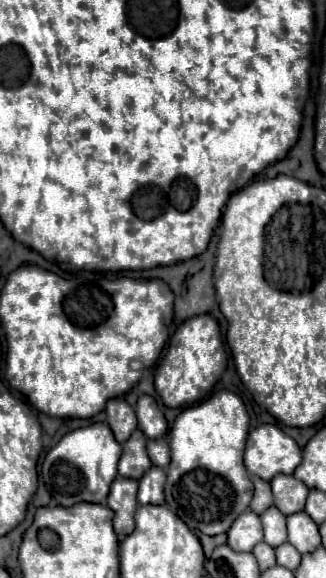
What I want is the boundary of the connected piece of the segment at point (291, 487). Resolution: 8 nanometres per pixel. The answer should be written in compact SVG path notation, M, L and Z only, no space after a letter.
M276 475L270 481L270 485L272 485L272 493L274 493L274 505L284 515L304 511L306 497L308 497L308 487L302 481L298 481L292 475Z

